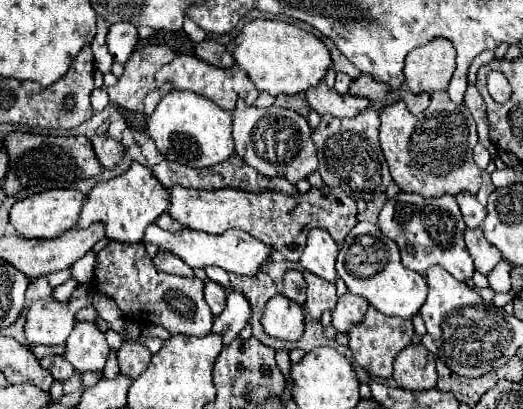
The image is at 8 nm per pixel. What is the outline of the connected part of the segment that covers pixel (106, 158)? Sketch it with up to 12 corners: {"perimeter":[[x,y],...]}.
{"perimeter":[[109,134],[89,138],[101,166],[111,170],[123,146]]}

